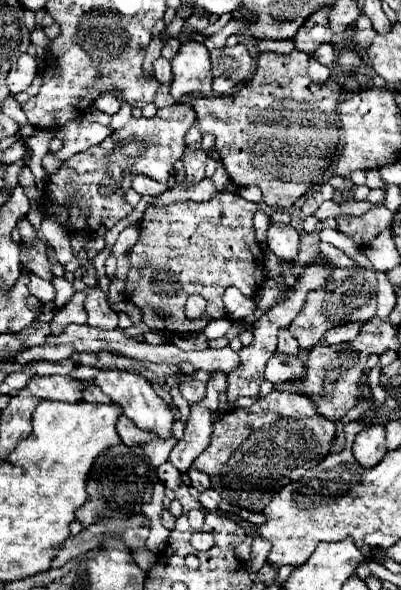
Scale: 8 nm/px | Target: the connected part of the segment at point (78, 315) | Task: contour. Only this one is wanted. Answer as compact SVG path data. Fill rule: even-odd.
M76 292L72 296L72 300L68 304L64 304L52 318L50 328L52 328L52 336L58 336L60 332L64 332L64 328L68 324L86 324L86 316L84 316L84 292Z

